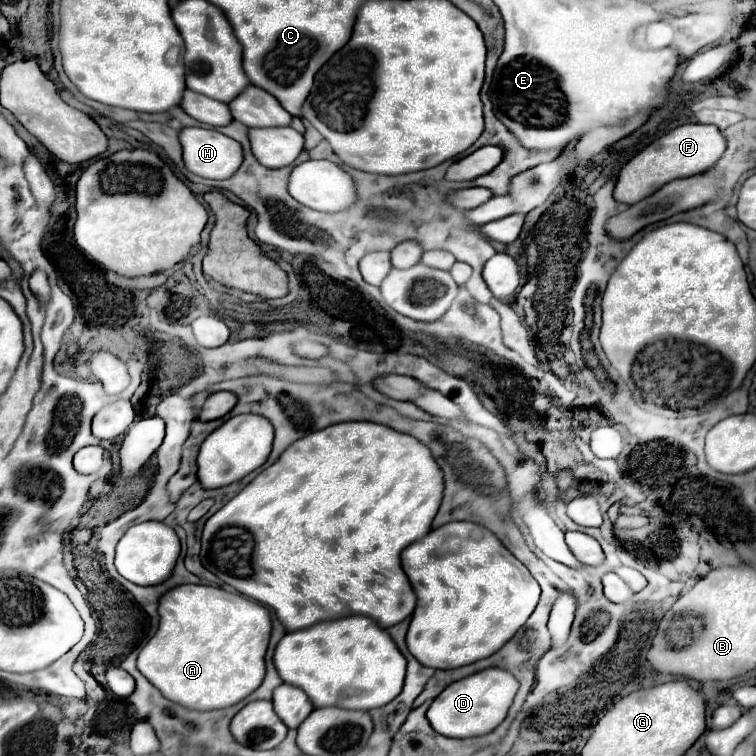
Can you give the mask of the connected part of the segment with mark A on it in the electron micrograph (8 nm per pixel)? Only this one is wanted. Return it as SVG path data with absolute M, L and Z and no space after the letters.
M179 585L167 591L159 601L159 629L143 645L137 657L137 669L147 677L169 701L195 711L225 709L251 695L265 677L265 651L271 635L269 611L235 593L227 593L209 585Z

